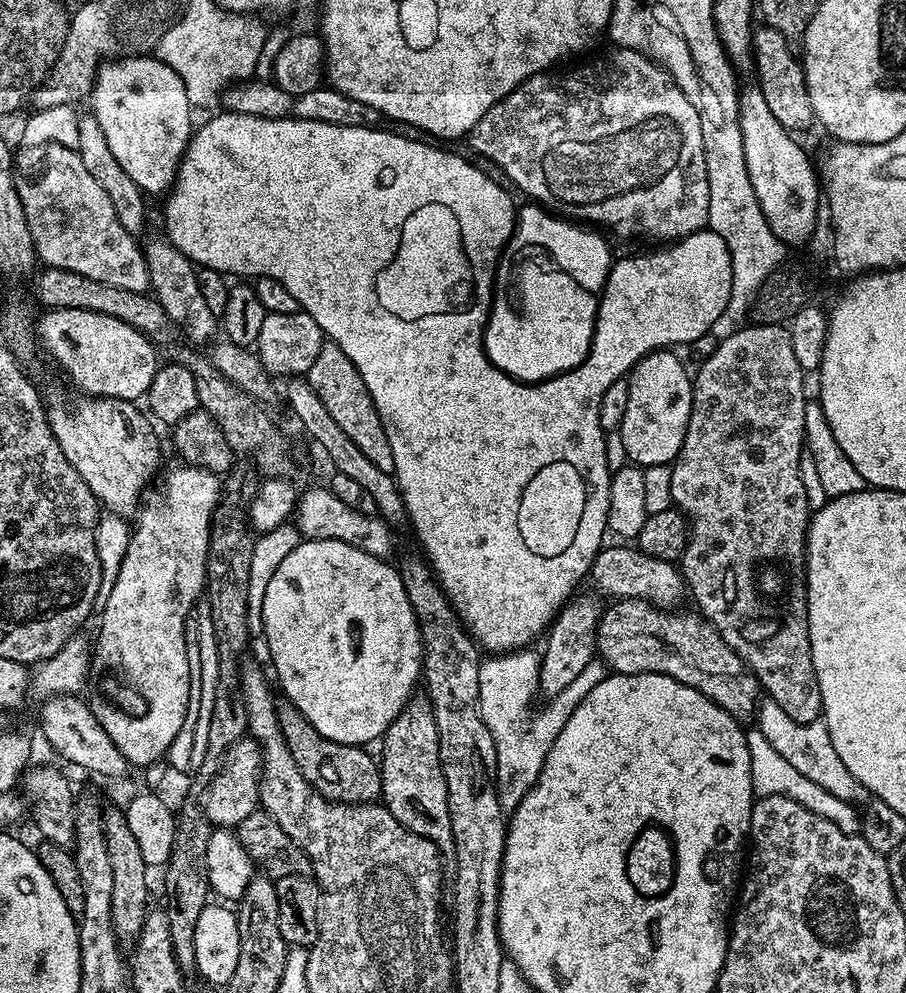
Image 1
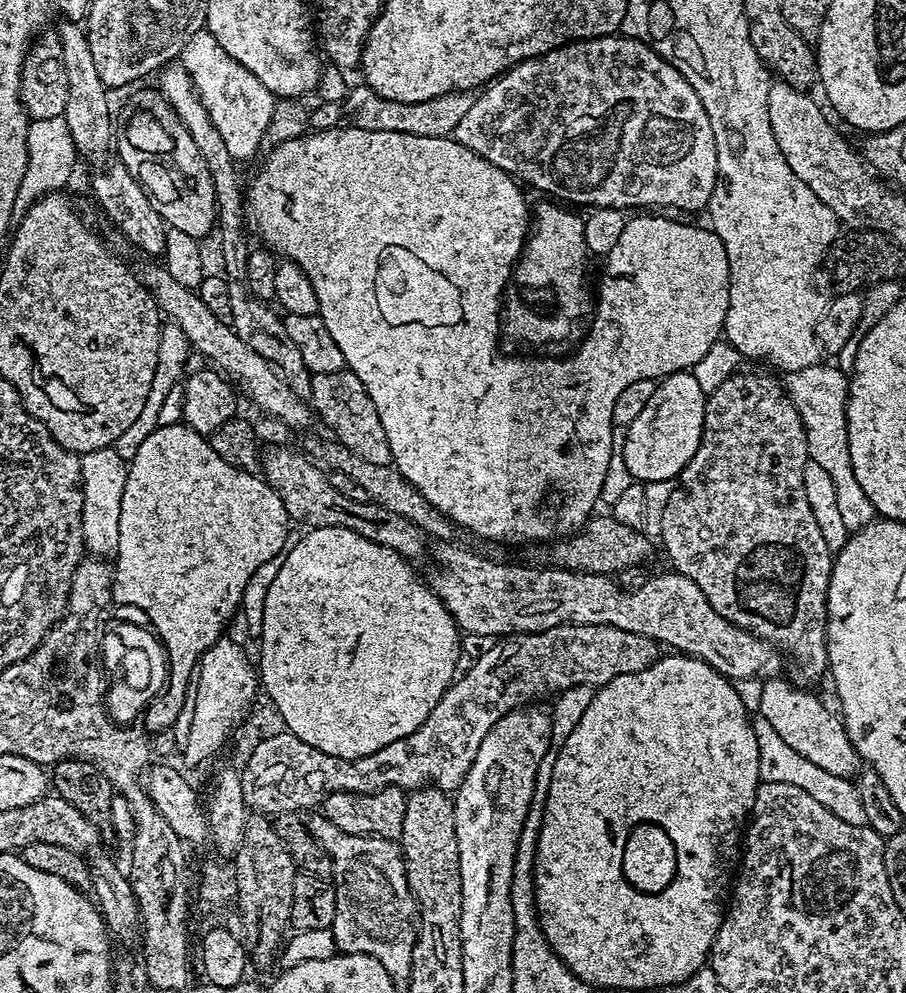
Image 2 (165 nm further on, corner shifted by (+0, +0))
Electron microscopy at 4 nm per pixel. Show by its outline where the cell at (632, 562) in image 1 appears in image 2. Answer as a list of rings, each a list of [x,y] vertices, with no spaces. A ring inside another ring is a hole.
[[[435,541],[436,547],[436,568],[432,568],[426,575],[426,583],[431,588],[432,593],[440,599],[446,606],[446,610],[456,620],[456,626],[461,633],[472,636],[492,636],[491,638],[503,638],[505,636],[515,636],[517,632],[541,632],[542,630],[550,630],[554,626],[562,626],[563,624],[601,624],[602,626],[618,626],[618,630],[626,630],[630,634],[642,634],[646,638],[656,641],[657,645],[664,646],[669,644],[669,649],[675,650],[677,653],[693,656],[702,662],[706,662],[714,670],[718,670],[722,675],[727,676],[733,682],[741,682],[740,680],[752,680],[755,676],[759,678],[776,678],[781,675],[780,660],[782,656],[777,649],[765,642],[762,638],[758,638],[754,634],[750,634],[744,628],[734,626],[734,622],[726,622],[726,618],[722,618],[722,614],[718,614],[718,610],[714,610],[714,606],[710,606],[710,602],[706,602],[706,594],[702,594],[702,590],[698,590],[698,586],[689,576],[675,570],[667,570],[661,576],[655,574],[649,575],[645,584],[638,586],[634,590],[626,591],[620,588],[612,576],[603,576],[594,572],[571,572],[565,568],[557,568],[555,566],[547,566],[548,568],[523,568],[520,564],[499,564],[496,560],[487,560],[484,556],[479,556],[476,552],[471,552],[468,548],[463,548],[460,542],[453,541]]]

